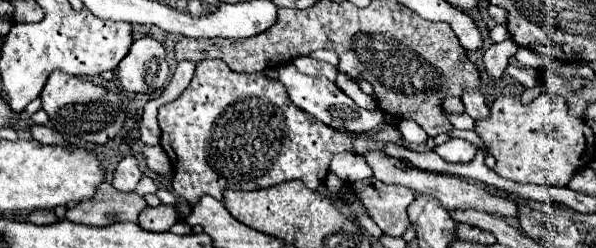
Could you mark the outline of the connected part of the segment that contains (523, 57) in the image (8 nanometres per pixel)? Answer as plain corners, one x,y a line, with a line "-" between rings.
520,47
516,53
516,61
520,67
532,67
532,69
540,69
542,67
542,59
538,53
534,53
532,49

